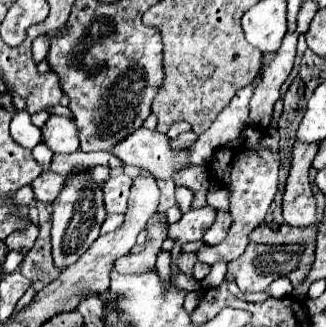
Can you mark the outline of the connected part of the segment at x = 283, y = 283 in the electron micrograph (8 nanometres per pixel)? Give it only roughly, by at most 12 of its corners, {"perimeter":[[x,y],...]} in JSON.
{"perimeter":[[279,277],[269,285],[271,297],[291,295],[291,281]]}

